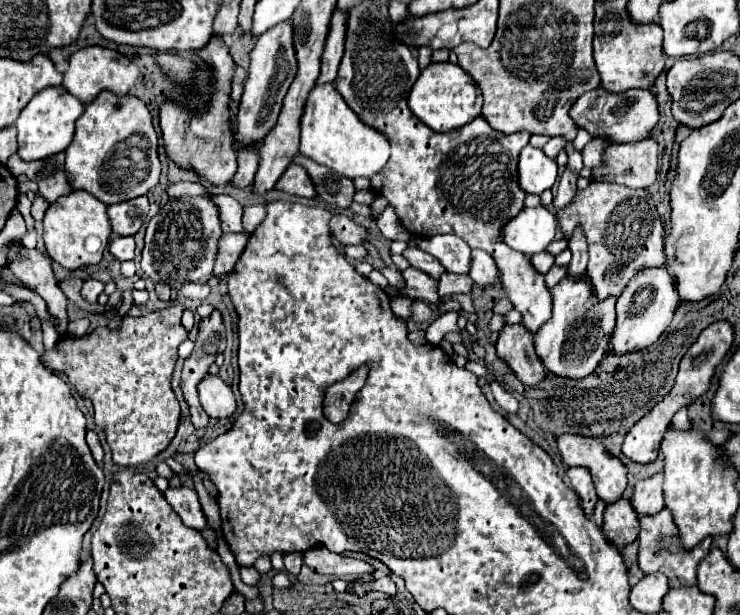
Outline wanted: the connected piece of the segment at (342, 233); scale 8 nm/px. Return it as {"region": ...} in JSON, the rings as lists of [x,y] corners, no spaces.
{"region":[[[334,214],[330,220],[330,234],[340,244],[362,244],[366,240],[366,230],[354,224],[346,214]]]}

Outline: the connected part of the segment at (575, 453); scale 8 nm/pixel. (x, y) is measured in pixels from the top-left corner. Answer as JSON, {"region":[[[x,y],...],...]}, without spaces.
{"region":[[[566,434],[558,438],[558,450],[568,466],[584,466],[590,470],[600,500],[614,504],[622,498],[628,486],[626,466],[612,456],[598,438]]]}

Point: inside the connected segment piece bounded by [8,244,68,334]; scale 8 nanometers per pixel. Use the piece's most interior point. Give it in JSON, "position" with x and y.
{"position":[30,266]}

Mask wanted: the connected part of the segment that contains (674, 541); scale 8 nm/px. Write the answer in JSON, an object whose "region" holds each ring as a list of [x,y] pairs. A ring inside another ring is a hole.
{"region":[[[660,510],[654,516],[642,516],[640,518],[640,550],[638,550],[638,566],[644,574],[654,574],[654,572],[662,572],[668,576],[670,588],[684,588],[684,586],[694,586],[696,584],[696,568],[700,564],[700,560],[710,552],[710,544],[712,538],[704,538],[704,542],[700,542],[694,550],[690,550],[690,554],[686,554],[686,550],[680,550],[678,546],[678,530],[674,526],[674,520],[670,518],[670,510]]]}

